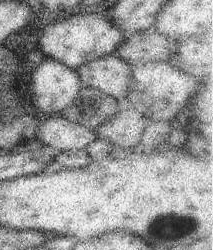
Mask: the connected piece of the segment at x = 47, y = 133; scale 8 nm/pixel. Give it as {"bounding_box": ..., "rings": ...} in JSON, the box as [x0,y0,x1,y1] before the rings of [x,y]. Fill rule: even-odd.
{"bounding_box":[35,117,98,152],"rings":[[[49,117],[35,128],[35,138],[57,152],[81,150],[98,139],[95,131],[61,117]]]}

